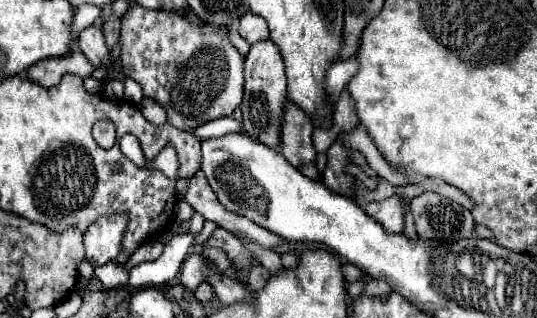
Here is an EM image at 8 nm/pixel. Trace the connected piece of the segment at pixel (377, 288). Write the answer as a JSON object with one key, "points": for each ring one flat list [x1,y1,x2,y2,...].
{"points":[[368,279,362,295,370,295,370,297,382,297,388,295,392,289,388,287,388,283,384,283,382,279]]}

